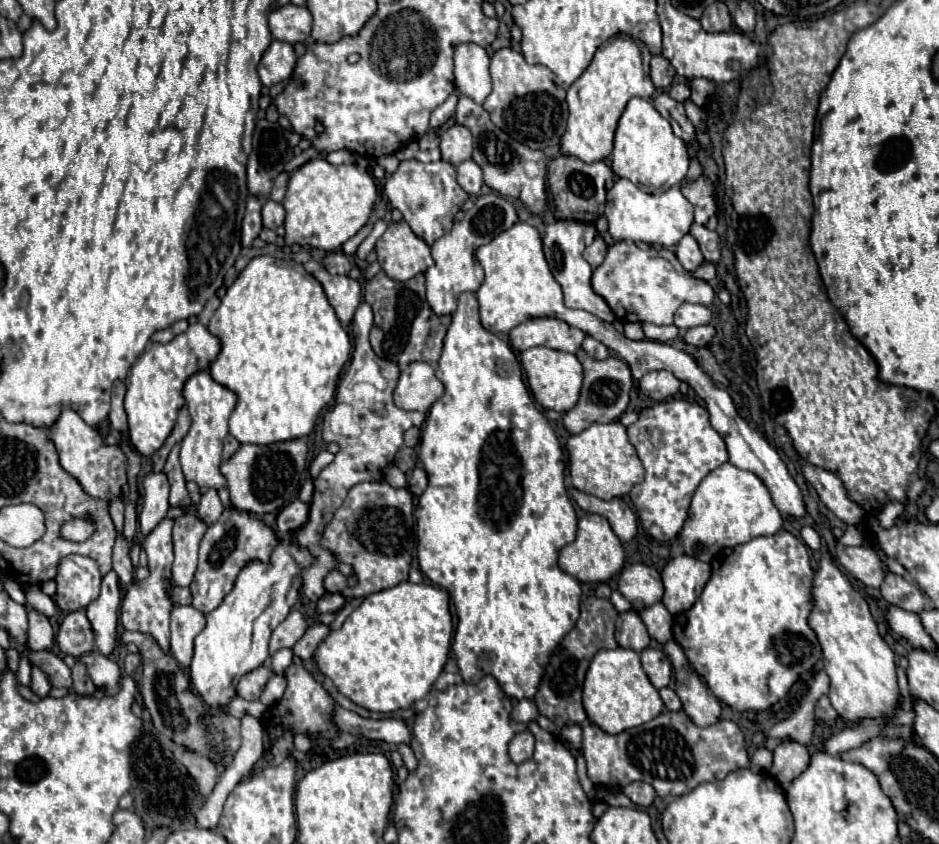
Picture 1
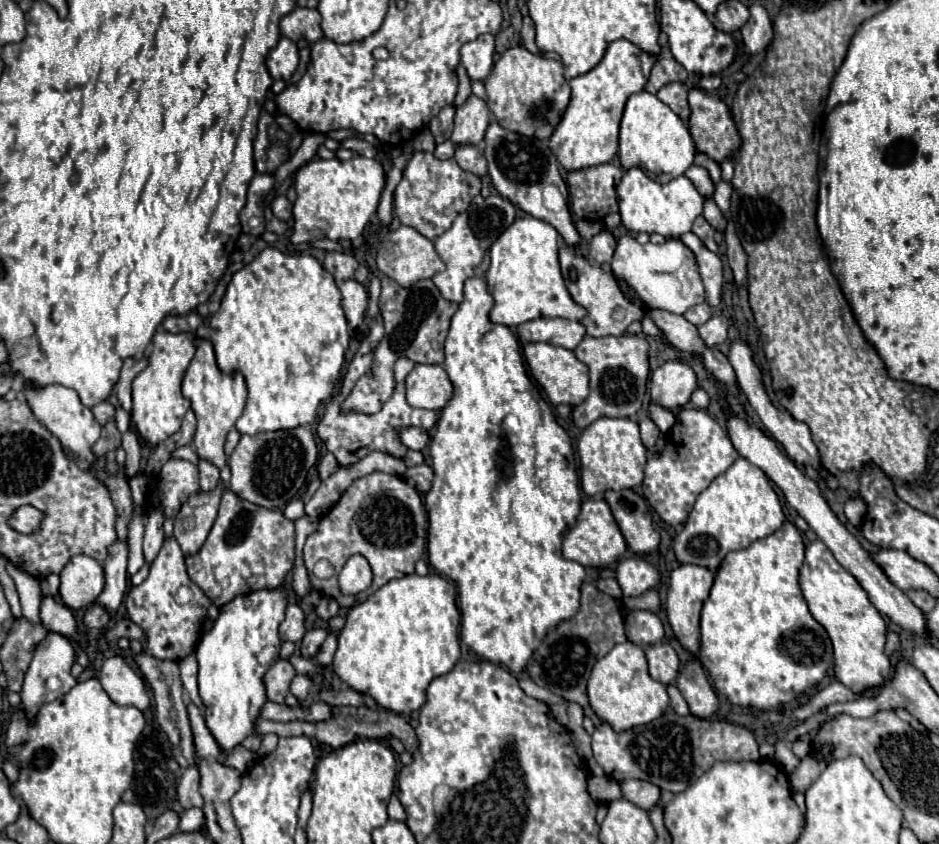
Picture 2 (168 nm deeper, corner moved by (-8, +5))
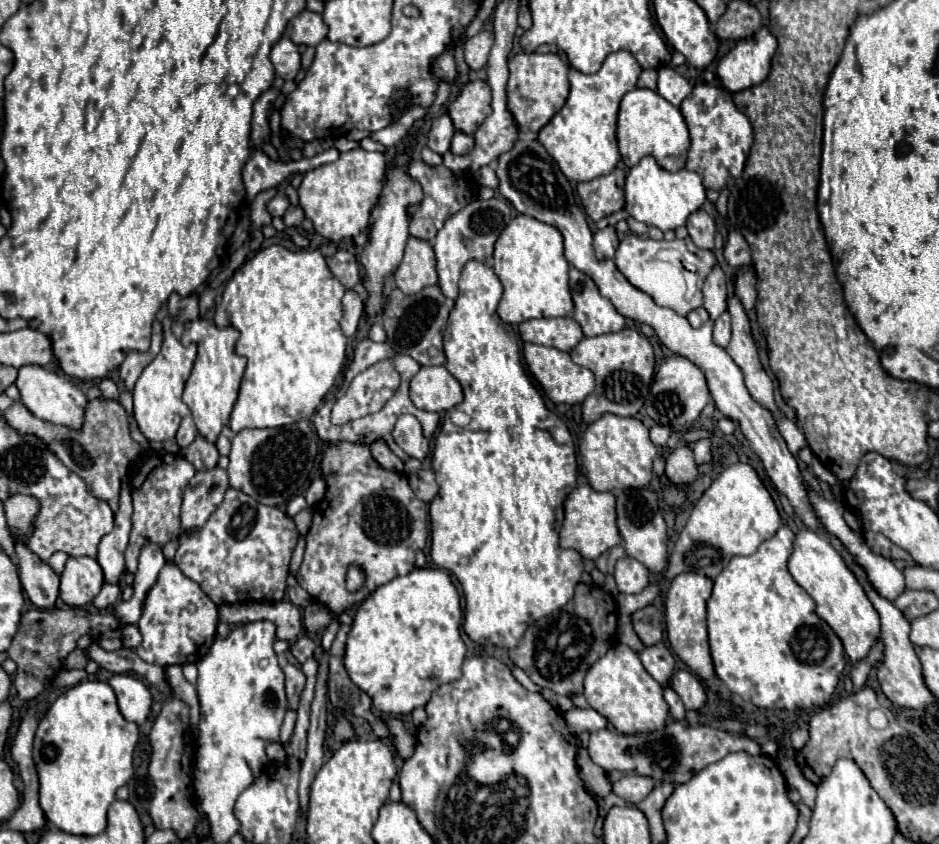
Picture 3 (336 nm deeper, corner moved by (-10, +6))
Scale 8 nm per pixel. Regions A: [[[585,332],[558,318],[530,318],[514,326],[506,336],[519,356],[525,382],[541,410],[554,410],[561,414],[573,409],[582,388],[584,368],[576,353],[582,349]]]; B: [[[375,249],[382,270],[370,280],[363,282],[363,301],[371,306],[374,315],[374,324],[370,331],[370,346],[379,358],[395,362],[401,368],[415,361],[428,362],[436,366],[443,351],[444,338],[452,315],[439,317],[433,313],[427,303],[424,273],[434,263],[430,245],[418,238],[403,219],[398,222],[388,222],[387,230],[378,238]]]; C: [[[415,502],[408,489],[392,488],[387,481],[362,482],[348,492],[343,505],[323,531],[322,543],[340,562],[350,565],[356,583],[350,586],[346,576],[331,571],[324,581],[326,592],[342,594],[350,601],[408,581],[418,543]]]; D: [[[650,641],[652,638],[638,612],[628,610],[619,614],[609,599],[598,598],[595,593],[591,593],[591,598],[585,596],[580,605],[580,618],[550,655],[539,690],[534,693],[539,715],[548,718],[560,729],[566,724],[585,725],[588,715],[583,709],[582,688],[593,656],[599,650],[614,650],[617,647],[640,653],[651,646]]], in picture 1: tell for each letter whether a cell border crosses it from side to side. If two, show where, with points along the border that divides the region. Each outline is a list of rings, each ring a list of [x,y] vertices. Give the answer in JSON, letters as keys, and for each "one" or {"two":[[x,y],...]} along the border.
{"A":{"two":[[575,353],[560,351],[545,345],[534,345],[522,350],[518,354]]},"B":{"two":[[382,268],[390,277],[399,281],[408,279],[417,273],[423,273]]},"C":"one","D":{"two":[[618,613],[615,621],[615,640],[618,646]]}}

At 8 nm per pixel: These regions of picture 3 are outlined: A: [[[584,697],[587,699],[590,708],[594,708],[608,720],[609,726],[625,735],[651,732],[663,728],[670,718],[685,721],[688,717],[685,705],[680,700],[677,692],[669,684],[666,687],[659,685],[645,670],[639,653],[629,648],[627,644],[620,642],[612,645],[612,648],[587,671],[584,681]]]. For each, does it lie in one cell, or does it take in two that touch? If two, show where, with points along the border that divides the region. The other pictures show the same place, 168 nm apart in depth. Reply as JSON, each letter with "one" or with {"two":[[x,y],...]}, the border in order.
{"A":{"two":[[664,687],[663,697],[668,707],[669,718]]}}

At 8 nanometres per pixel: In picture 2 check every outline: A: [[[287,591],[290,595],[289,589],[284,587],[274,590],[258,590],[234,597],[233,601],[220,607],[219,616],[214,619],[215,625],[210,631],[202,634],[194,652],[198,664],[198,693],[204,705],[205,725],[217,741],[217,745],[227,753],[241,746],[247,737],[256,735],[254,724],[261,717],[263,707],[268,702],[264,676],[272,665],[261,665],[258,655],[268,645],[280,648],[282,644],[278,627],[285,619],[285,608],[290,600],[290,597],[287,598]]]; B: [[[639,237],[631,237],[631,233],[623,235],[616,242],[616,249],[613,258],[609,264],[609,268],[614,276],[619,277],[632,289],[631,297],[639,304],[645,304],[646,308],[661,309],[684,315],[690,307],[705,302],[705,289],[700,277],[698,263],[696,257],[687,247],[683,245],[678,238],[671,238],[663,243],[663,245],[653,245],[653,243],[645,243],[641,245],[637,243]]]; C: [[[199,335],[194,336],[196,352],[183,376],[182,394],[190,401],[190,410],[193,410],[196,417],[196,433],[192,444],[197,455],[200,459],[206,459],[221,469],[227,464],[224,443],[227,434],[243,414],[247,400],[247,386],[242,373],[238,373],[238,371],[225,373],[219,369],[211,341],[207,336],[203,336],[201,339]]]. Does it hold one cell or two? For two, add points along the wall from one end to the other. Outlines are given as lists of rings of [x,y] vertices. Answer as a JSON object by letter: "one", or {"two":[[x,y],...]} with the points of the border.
{"A":"one","B":"one","C":"one"}

